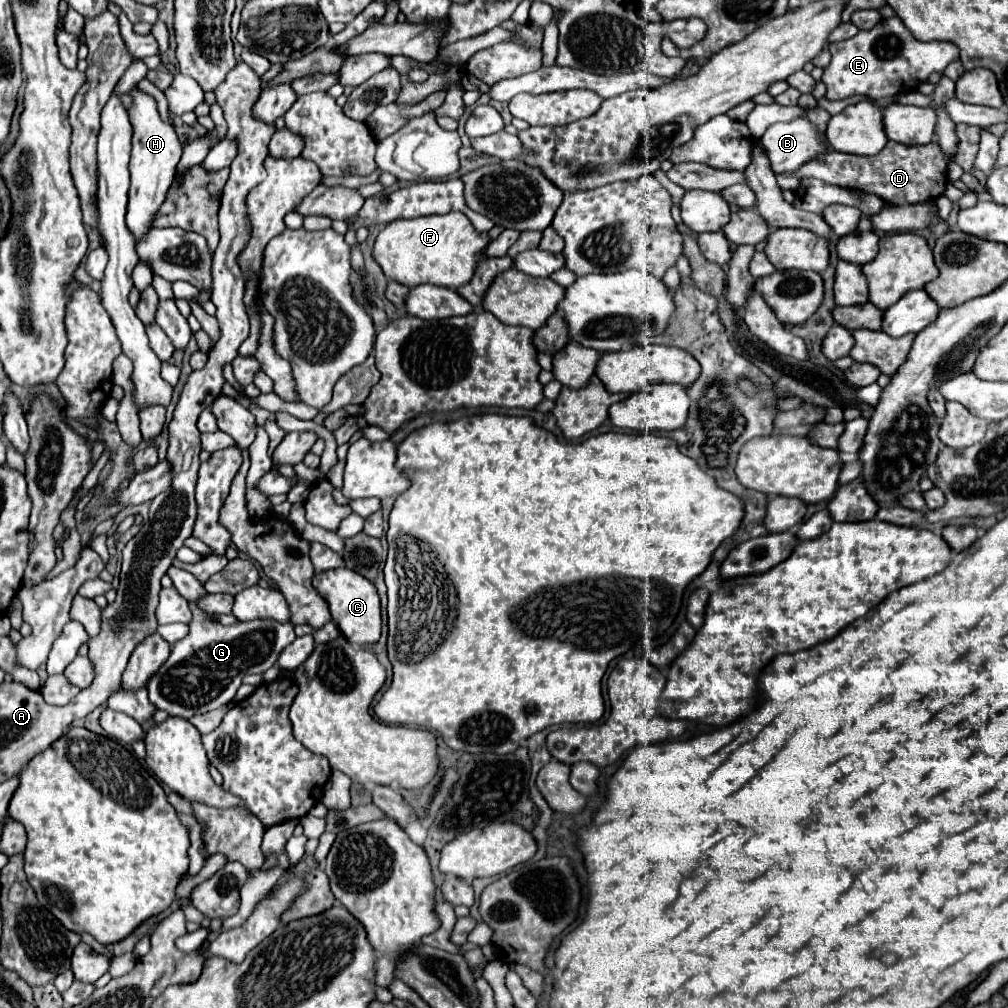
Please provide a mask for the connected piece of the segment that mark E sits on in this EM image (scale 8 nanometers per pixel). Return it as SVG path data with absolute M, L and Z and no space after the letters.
M899 17L883 19L869 31L861 31L853 39L845 39L829 45L831 63L823 71L821 81L827 87L827 101L843 101L853 95L869 95L881 107L887 107L901 91L915 89L931 73L943 73L943 69L959 59L957 45L947 41L919 41L903 25Z

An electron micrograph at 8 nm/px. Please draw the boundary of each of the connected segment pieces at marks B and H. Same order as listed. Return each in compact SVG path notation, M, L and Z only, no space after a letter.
M805 119L771 125L761 141L767 141L767 157L775 175L797 171L797 167L829 149L825 139Z
M133 87L129 95L133 99L129 107L129 119L133 125L133 151L131 151L131 163L129 163L129 171L133 167L133 177L131 177L133 191L129 189L127 227L133 231L135 239L139 239L151 229L151 219L167 195L167 189L173 181L177 163L183 153L183 145L177 139L175 129L161 119L157 111L157 101L149 97L149 93L141 91L139 87Z

